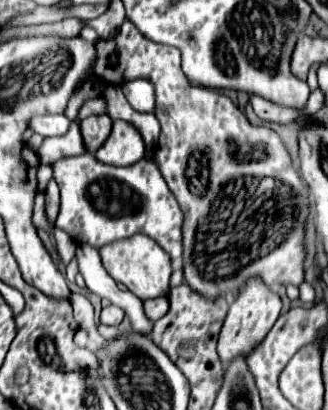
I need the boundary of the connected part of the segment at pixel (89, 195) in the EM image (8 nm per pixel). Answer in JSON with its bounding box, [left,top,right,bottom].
[52,153,184,269]

